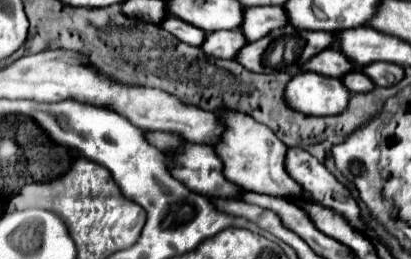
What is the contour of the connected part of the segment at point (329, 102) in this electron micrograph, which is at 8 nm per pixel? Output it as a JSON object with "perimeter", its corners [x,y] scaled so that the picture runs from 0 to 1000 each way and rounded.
{"perimeter":[[[757,274],[723,282],[689,351],[693,398],[742,444],[815,444],[844,413],[849,351],[815,297],[786,297]]]}

